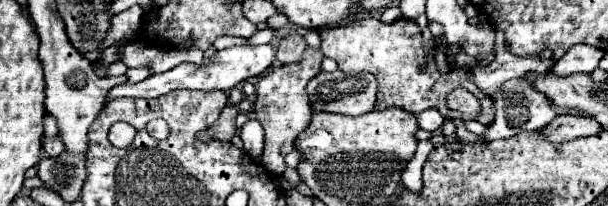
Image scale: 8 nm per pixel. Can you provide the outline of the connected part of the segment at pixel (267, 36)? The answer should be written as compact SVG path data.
M264 27L264 29L256 31L256 33L250 37L250 43L252 43L252 45L272 43L272 41L274 41L274 37L276 37L276 29L268 29L268 27Z

